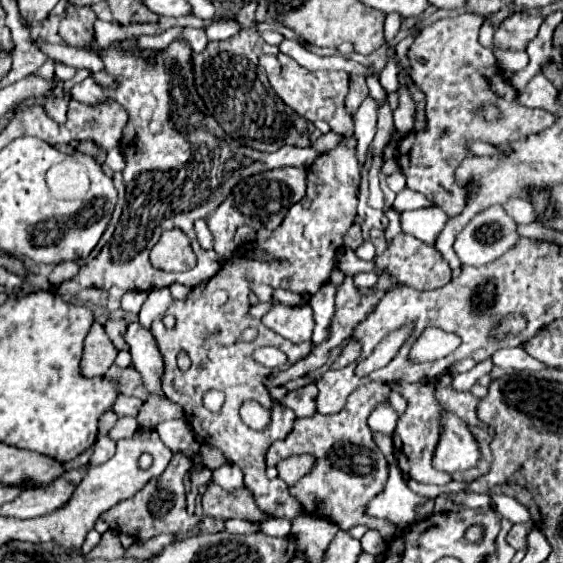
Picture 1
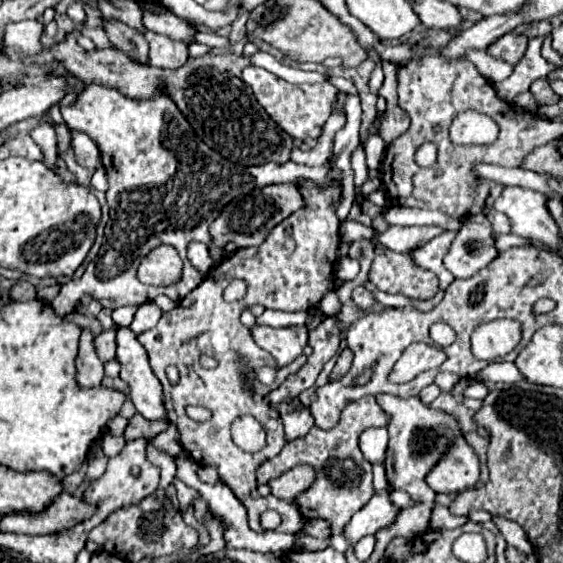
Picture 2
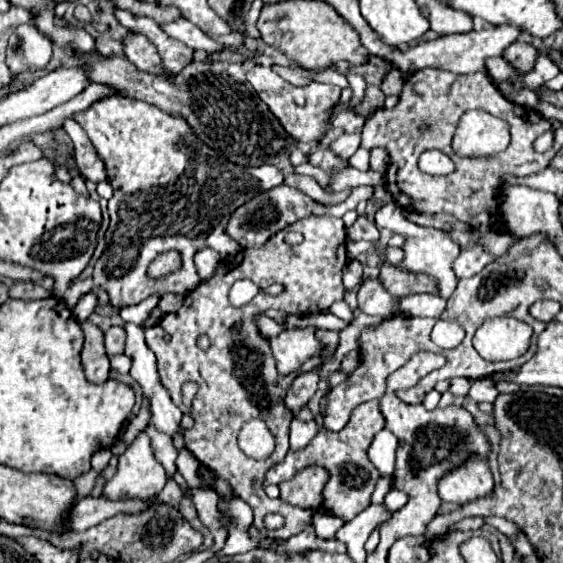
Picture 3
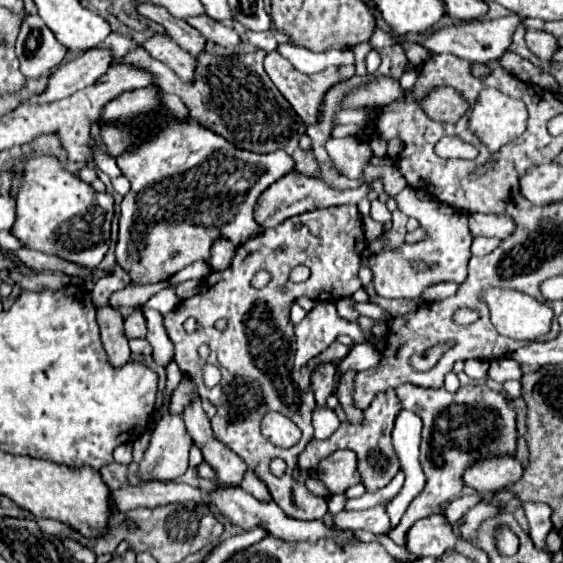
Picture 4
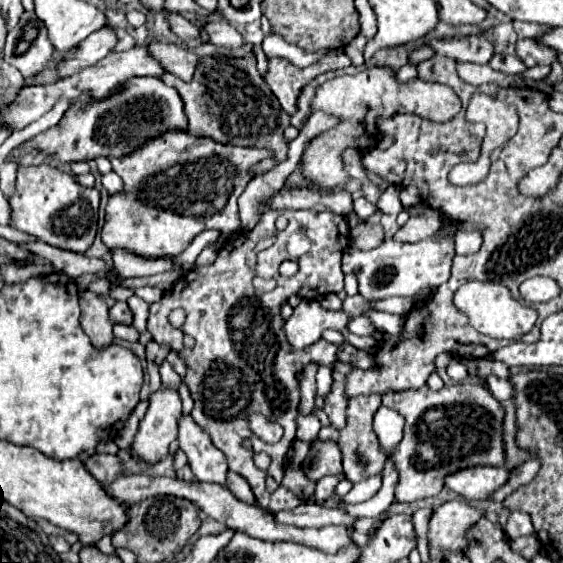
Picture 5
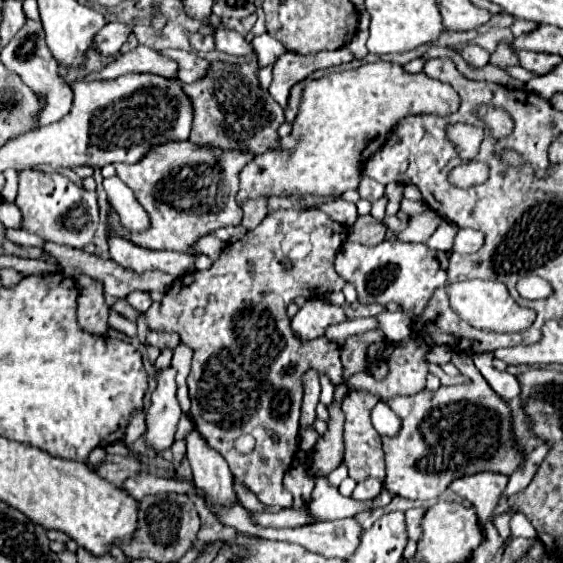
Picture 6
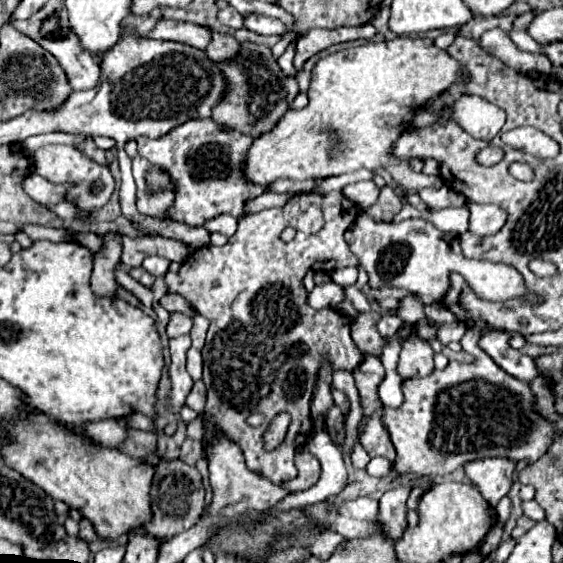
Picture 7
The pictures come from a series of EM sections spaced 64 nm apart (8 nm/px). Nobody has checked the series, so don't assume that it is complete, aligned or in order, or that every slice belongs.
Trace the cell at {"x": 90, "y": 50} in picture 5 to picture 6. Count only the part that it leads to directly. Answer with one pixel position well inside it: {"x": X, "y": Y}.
{"x": 109, "y": 42}

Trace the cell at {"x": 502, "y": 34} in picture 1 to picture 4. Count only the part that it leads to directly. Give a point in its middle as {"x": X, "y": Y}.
{"x": 541, "y": 44}

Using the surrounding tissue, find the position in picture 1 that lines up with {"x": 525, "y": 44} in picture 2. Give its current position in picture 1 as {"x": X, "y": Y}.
{"x": 538, "y": 31}

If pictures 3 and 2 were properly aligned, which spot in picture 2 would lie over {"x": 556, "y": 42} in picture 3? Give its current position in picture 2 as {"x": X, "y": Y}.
{"x": 548, "y": 38}

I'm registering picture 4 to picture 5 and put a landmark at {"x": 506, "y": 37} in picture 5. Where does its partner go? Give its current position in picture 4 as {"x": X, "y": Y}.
{"x": 513, "y": 35}

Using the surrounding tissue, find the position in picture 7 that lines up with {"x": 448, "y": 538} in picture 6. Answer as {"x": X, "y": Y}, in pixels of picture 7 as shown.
{"x": 456, "y": 518}

